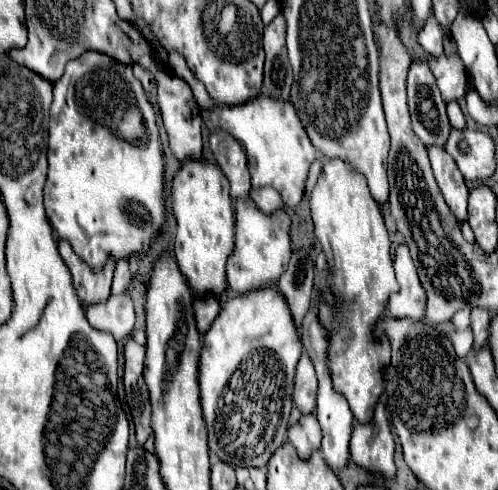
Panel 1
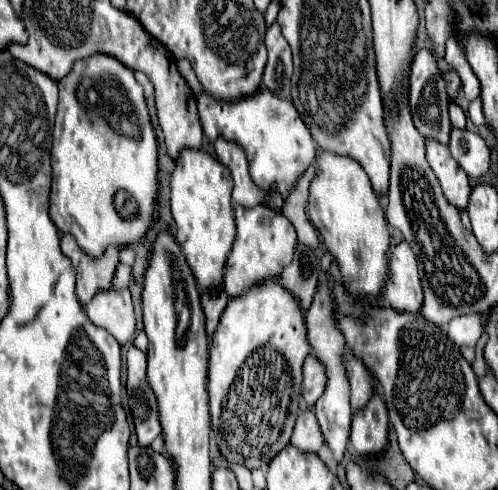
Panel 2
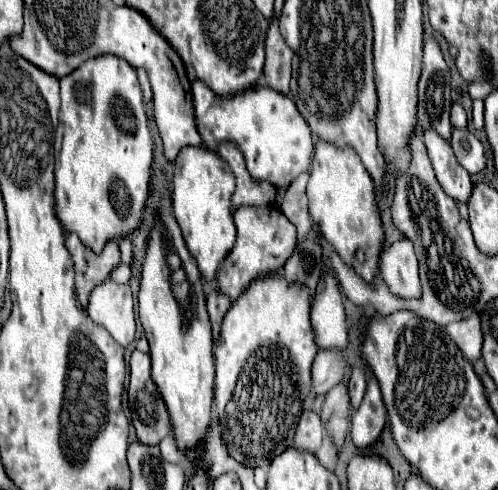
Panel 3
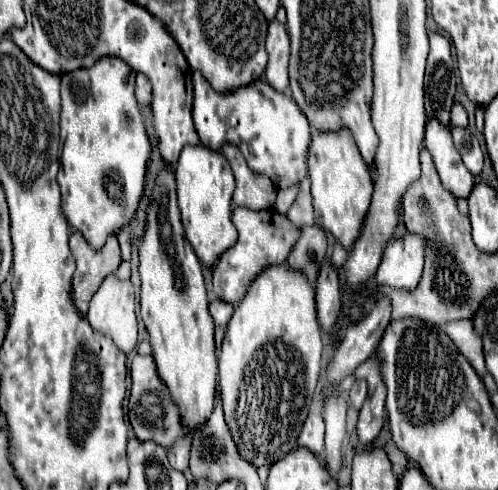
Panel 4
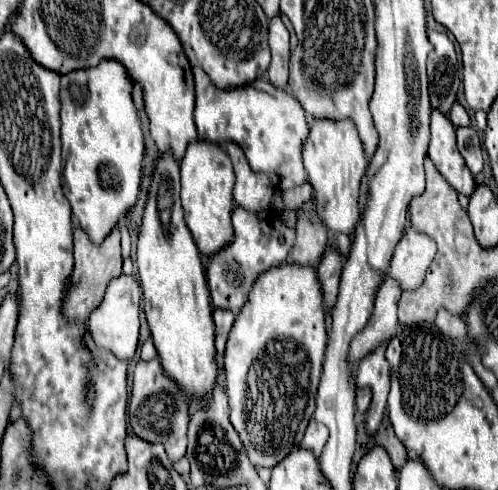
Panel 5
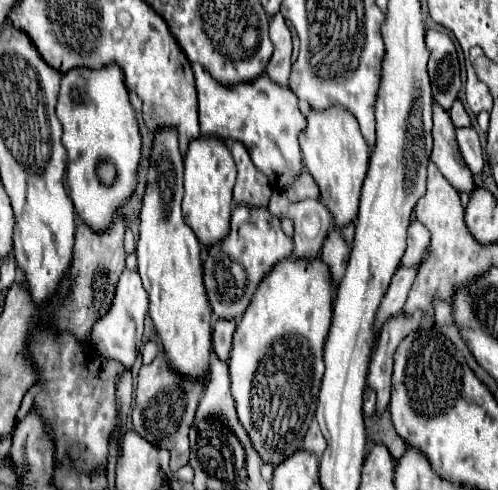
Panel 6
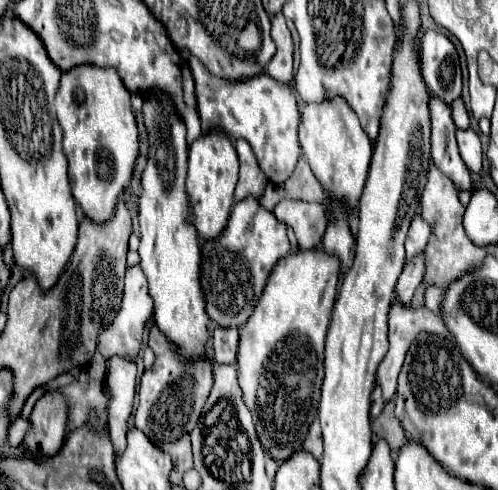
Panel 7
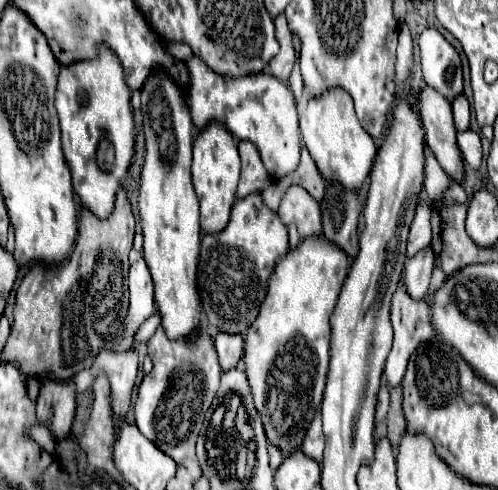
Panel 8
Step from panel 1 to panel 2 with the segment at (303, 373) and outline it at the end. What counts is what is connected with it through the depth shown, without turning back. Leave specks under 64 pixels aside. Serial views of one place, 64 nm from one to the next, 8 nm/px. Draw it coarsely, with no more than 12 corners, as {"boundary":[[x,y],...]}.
{"boundary":[[314,356],[304,360],[300,388],[308,406],[322,396],[324,366]]}

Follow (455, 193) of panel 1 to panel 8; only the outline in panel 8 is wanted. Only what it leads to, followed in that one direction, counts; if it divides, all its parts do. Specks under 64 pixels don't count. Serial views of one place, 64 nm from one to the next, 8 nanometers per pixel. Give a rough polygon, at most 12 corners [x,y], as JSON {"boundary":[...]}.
{"boundary":[[422,86],[426,144],[444,172],[464,180],[450,102]]}

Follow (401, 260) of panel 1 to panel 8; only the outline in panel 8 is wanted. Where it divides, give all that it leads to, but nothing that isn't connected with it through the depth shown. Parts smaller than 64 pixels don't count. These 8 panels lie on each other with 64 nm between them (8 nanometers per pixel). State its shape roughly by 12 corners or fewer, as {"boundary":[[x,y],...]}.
{"boundary":[[420,202],[408,236],[412,258],[432,240],[428,202]]}

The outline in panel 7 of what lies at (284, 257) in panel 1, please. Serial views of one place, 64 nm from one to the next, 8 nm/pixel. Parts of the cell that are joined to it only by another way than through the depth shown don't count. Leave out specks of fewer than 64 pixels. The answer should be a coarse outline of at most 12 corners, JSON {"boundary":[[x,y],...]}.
{"boundary":[[236,202],[224,234],[202,250],[212,322],[240,326],[274,264],[286,226],[254,232],[260,206]]}

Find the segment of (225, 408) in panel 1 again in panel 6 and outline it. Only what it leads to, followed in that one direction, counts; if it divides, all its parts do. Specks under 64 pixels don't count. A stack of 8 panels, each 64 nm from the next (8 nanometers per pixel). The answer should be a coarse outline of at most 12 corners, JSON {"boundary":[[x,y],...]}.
{"boundary":[[282,260],[228,358],[236,416],[266,464],[314,418],[332,284]]}

